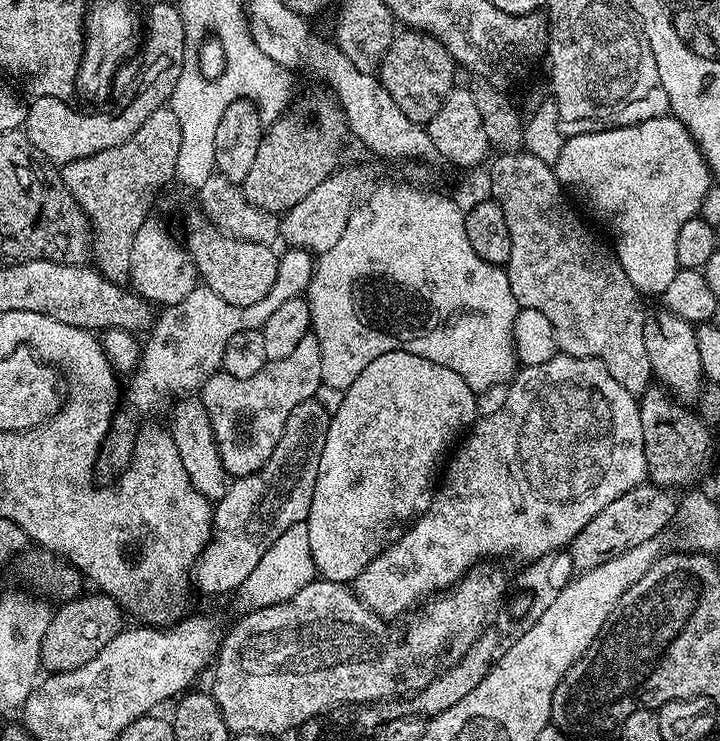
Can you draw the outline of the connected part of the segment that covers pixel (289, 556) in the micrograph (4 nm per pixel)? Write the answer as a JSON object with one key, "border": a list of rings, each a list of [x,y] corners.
{"border":[[[307,521],[295,523],[274,542],[266,554],[259,559],[253,573],[237,588],[234,599],[241,613],[264,609],[266,606],[278,605],[291,600],[298,590],[304,588],[313,579],[316,571],[313,566],[313,555],[310,554],[310,534]]]}

